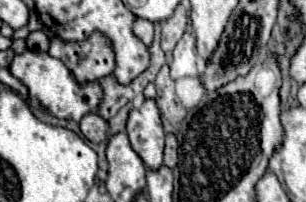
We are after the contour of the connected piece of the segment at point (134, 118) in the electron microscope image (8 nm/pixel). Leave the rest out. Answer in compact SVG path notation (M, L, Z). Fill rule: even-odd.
M144 101L140 109L132 109L126 125L132 149L140 155L148 169L156 171L164 161L164 127L154 101Z

